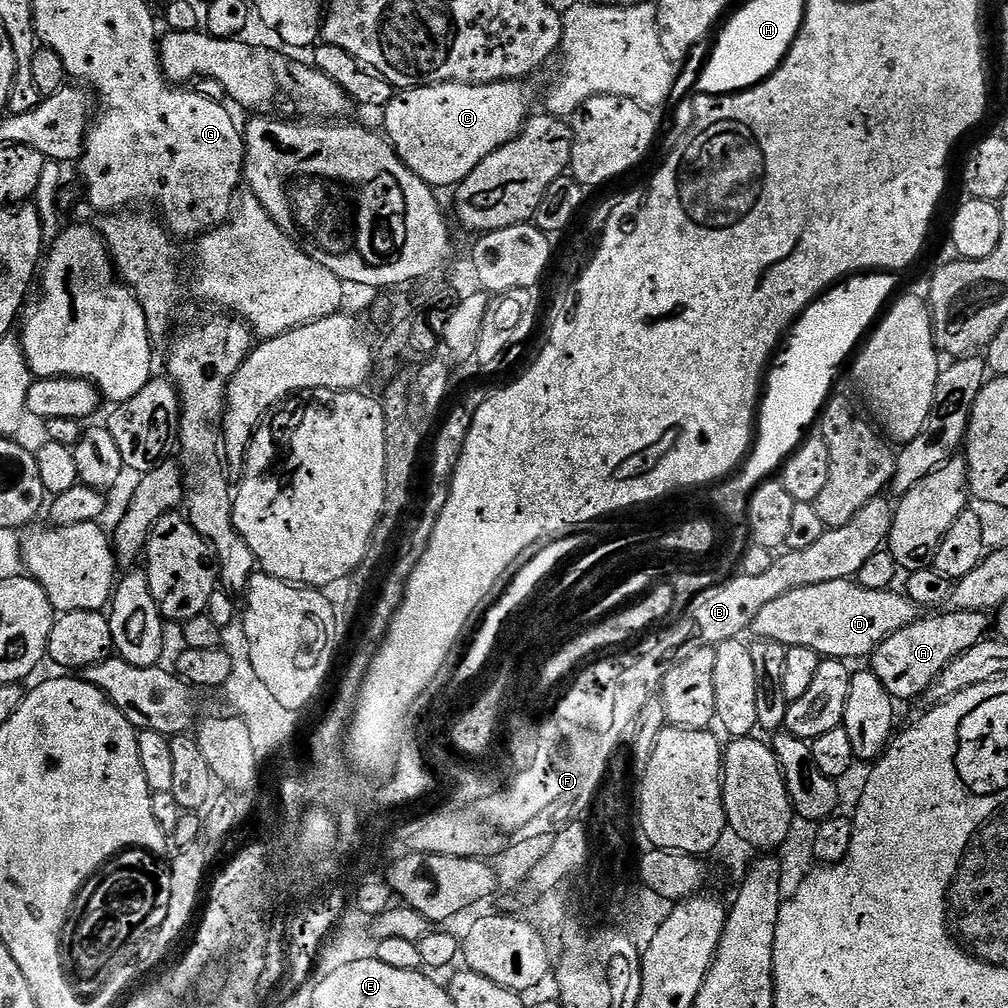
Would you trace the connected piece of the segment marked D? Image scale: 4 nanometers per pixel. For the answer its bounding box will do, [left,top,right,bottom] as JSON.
[751,579,918,662]

